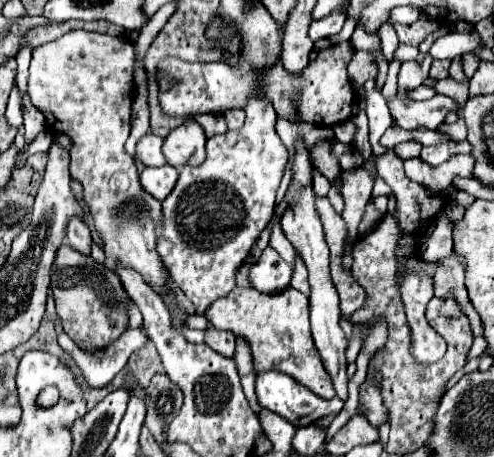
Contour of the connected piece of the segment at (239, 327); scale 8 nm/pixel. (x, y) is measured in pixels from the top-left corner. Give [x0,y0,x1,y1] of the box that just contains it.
[207,287,335,399]

